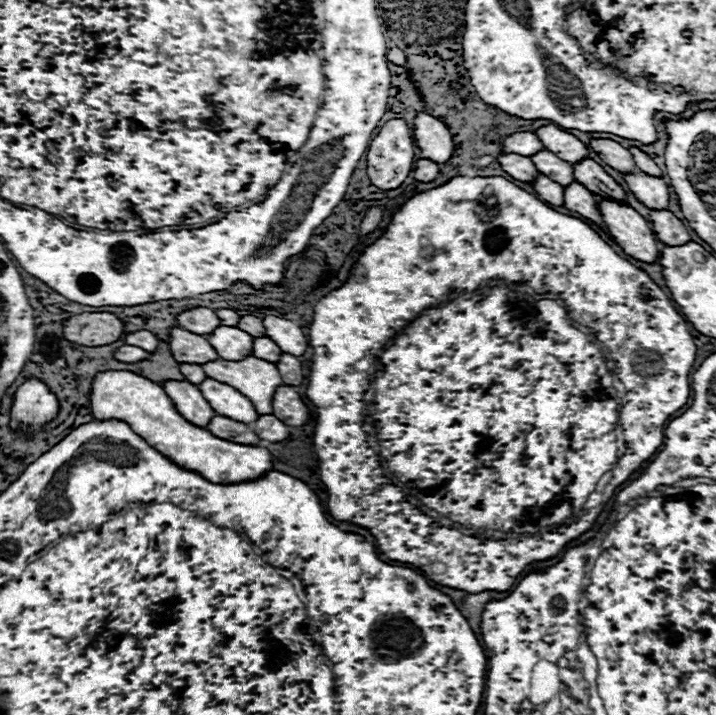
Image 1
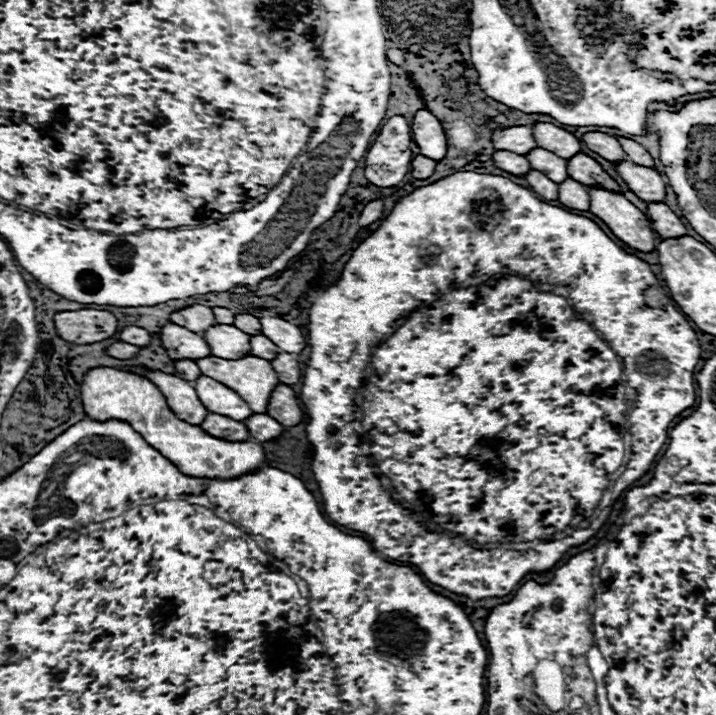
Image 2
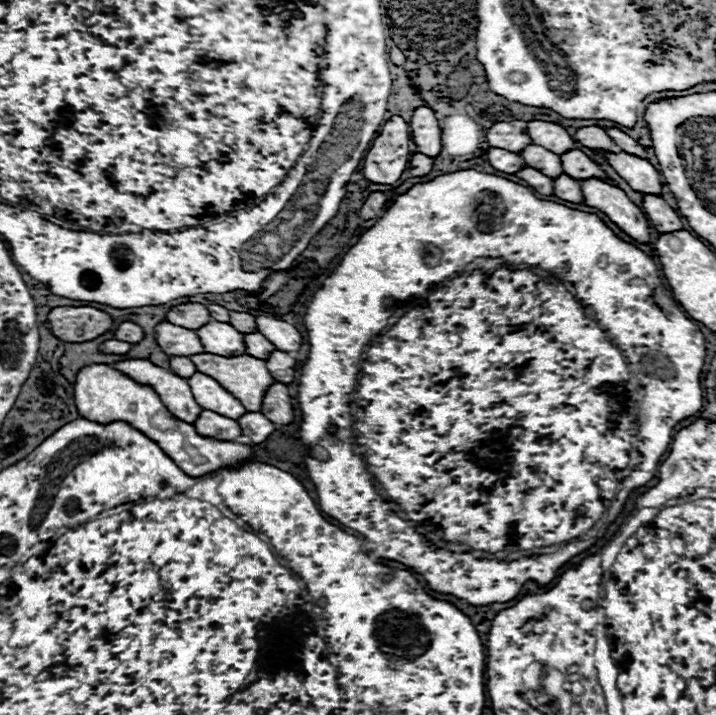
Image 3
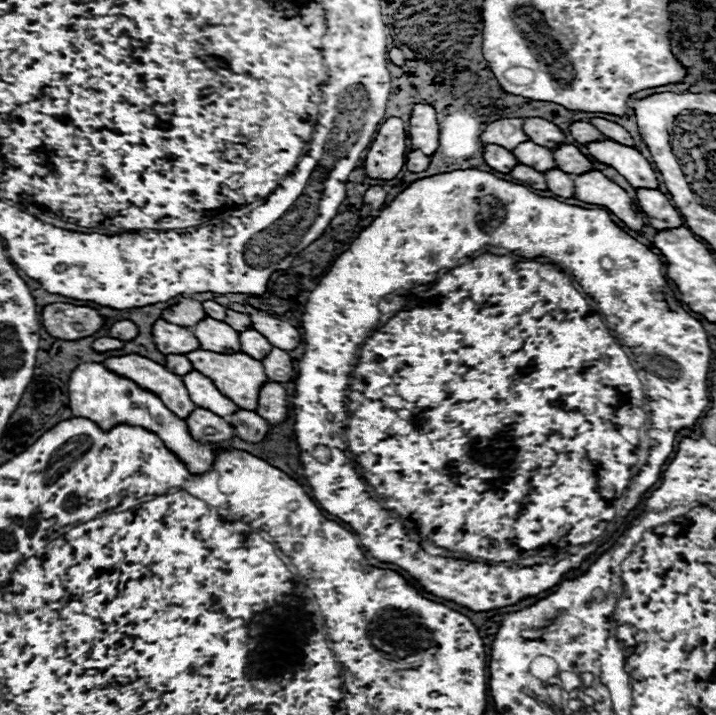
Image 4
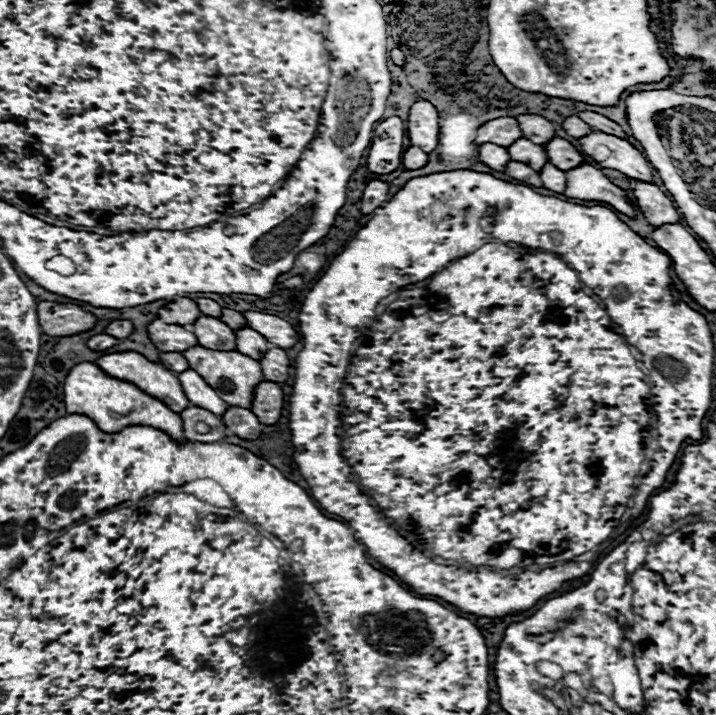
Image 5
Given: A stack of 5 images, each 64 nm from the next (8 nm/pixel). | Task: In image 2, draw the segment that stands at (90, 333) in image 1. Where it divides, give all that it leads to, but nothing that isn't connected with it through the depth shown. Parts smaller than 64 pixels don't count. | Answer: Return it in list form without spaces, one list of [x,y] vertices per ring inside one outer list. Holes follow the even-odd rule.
[[[106,310],[60,312],[54,318],[60,338],[74,344],[94,344],[112,338],[118,332],[118,320]]]

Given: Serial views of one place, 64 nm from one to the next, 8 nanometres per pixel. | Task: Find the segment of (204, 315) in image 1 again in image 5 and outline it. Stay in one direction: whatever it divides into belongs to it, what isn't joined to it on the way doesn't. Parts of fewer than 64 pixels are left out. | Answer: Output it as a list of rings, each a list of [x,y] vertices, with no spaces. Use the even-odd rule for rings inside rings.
[[[180,298],[158,310],[160,320],[164,320],[168,324],[178,324],[178,326],[194,324],[194,320],[198,320],[200,316],[202,316],[202,312],[200,312],[198,304],[190,298]]]

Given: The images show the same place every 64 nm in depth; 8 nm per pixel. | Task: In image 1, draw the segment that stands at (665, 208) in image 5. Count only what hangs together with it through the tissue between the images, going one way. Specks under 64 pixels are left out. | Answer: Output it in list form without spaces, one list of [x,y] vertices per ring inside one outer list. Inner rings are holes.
[[[652,210],[650,212],[650,222],[654,226],[652,228],[654,234],[666,246],[682,246],[682,244],[690,242],[690,234],[688,234],[686,226],[670,210],[658,210],[658,212]]]

